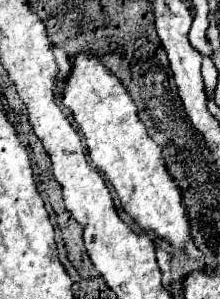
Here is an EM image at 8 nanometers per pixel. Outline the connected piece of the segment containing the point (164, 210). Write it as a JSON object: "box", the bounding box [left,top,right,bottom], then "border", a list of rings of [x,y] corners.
{"box":[61,56,199,258],"border":[[[75,56],[71,70],[61,78],[65,88],[61,90],[61,102],[71,110],[79,124],[93,166],[111,180],[125,212],[137,220],[141,228],[151,228],[163,240],[179,246],[191,258],[199,258],[191,230],[187,210],[181,202],[181,192],[175,180],[165,168],[161,148],[149,138],[145,124],[137,116],[137,106],[119,78],[107,70],[95,56]]]}

